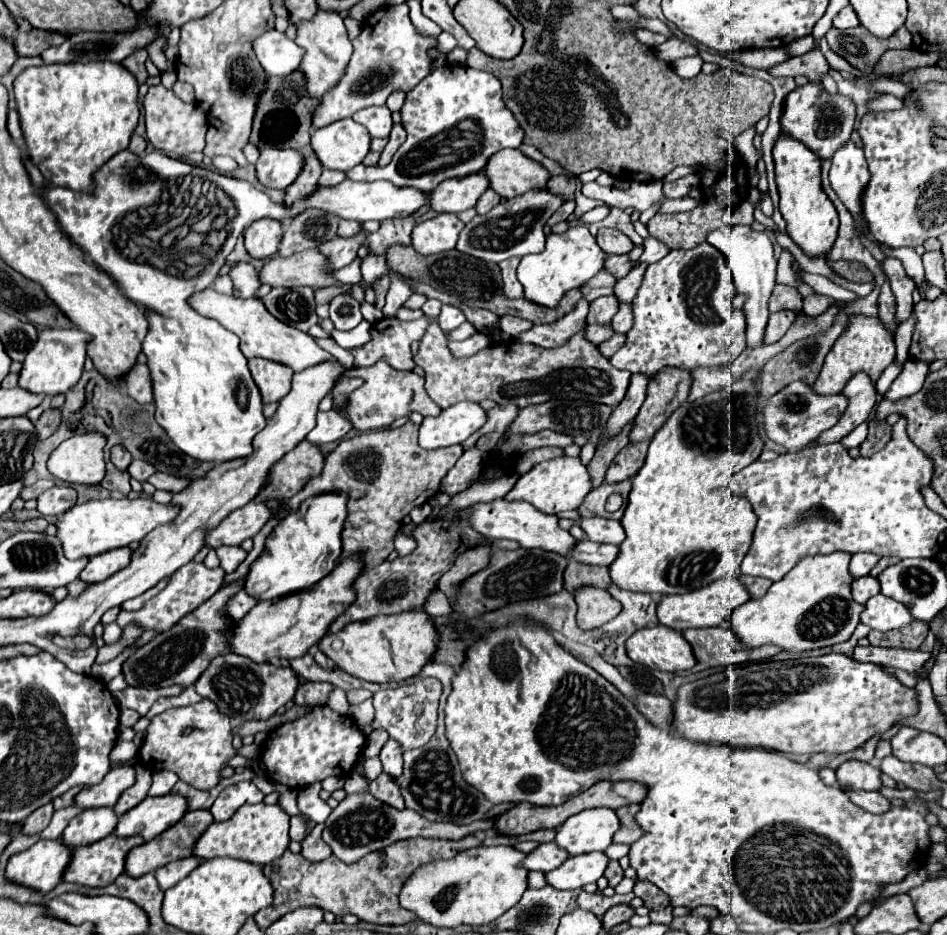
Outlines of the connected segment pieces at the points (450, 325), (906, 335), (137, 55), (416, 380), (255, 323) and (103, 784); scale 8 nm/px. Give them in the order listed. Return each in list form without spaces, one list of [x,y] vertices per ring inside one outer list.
[[[442,305],[442,313],[438,315],[438,325],[440,325],[440,329],[444,333],[450,333],[452,329],[460,327],[464,321],[466,321],[466,317],[464,317],[464,313],[458,307]]]
[[[910,315],[904,323],[898,325],[894,341],[896,341],[896,363],[900,363],[900,365],[904,365],[908,361],[908,347],[910,347],[910,337],[912,337],[914,325],[916,325],[914,315]]]
[[[140,49],[140,51],[134,51],[126,61],[122,61],[122,65],[124,65],[124,67],[126,67],[134,77],[136,77],[138,85],[142,85],[142,83],[146,81],[146,77],[148,77],[146,67],[144,67],[146,57],[148,57],[148,53],[146,53],[144,49]]]
[[[378,363],[368,369],[348,369],[344,371],[344,377],[358,377],[364,383],[346,397],[342,407],[334,409],[340,411],[352,423],[352,427],[360,431],[382,429],[382,427],[386,429],[392,425],[392,421],[410,415],[412,411],[418,411],[424,417],[436,417],[440,413],[440,407],[428,397],[424,381],[420,381],[420,377],[414,371],[396,371],[392,367],[386,367],[384,363]]]
[[[208,287],[206,291],[194,293],[188,299],[188,303],[200,315],[216,319],[222,327],[236,333],[240,337],[240,351],[244,353],[246,359],[264,357],[270,361],[284,363],[284,365],[292,367],[294,371],[304,371],[306,367],[312,367],[324,359],[334,359],[330,353],[326,353],[322,347],[318,347],[316,341],[308,333],[302,333],[302,331],[274,319],[266,311],[266,307],[260,303],[260,299],[240,299],[234,295],[222,295],[222,293],[214,291],[214,287]]]
[[[132,765],[110,769],[108,775],[96,787],[84,787],[76,795],[76,805],[82,809],[90,807],[112,807],[120,795],[132,787],[136,781],[136,771]]]

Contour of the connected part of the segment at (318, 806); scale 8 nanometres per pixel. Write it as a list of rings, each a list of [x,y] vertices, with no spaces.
[[[314,783],[314,785],[298,789],[296,799],[298,799],[298,807],[304,815],[308,815],[314,823],[324,823],[332,809],[328,807],[328,803],[324,803],[318,797],[318,793],[320,793],[320,783]]]

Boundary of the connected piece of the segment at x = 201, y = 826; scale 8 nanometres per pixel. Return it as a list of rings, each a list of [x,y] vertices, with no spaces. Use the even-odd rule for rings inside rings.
[[[188,811],[184,815],[182,821],[178,821],[174,827],[166,829],[164,833],[160,833],[158,837],[142,843],[140,847],[134,847],[130,853],[128,853],[128,863],[126,863],[126,873],[132,875],[132,877],[140,877],[140,875],[146,875],[146,873],[154,873],[158,867],[164,867],[166,863],[170,861],[176,861],[176,859],[186,859],[192,855],[192,847],[196,843],[196,839],[208,829],[208,825],[212,823],[212,813],[210,811]]]

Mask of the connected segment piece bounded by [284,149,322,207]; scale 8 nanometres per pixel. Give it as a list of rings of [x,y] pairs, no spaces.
[[[308,149],[306,151],[306,165],[302,169],[302,175],[286,189],[284,195],[284,207],[292,207],[298,199],[306,199],[316,191],[318,185],[318,177],[322,173],[322,165],[316,159],[316,155]]]

